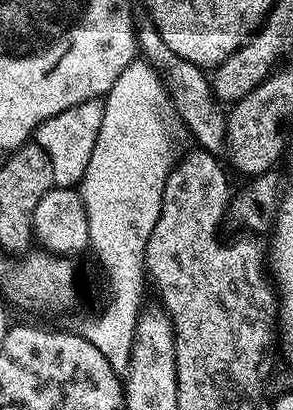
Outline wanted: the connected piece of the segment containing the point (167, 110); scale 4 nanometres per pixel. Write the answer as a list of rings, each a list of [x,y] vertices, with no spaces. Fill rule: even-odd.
[[[142,57],[135,58],[121,73],[121,77],[117,77],[117,81],[113,81],[113,85],[107,88],[105,98],[102,100],[105,109],[105,117],[101,117],[101,133],[97,133],[97,145],[93,145],[93,157],[89,157],[89,169],[85,169],[85,177],[79,184],[77,190],[85,205],[85,213],[89,217],[89,251],[99,258],[99,267],[103,270],[103,275],[107,278],[107,304],[103,307],[100,315],[91,315],[84,321],[80,327],[77,327],[78,334],[85,336],[89,341],[93,341],[93,345],[97,345],[97,349],[101,349],[105,361],[109,361],[109,365],[113,365],[113,369],[119,376],[126,376],[129,369],[129,361],[133,353],[133,341],[135,340],[135,330],[137,329],[137,321],[139,313],[144,306],[143,300],[143,283],[145,287],[145,260],[147,257],[147,242],[149,241],[149,233],[153,233],[153,225],[157,225],[157,217],[161,213],[161,201],[165,193],[165,181],[169,177],[171,168],[177,162],[177,154],[175,155],[175,135],[171,132],[171,119],[175,115],[175,104],[171,102],[171,93],[167,88],[167,84],[163,82],[160,71],[147,62]]]

